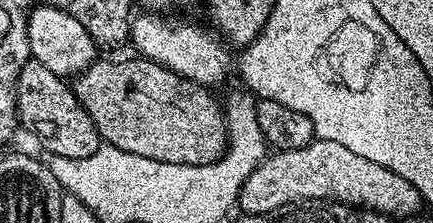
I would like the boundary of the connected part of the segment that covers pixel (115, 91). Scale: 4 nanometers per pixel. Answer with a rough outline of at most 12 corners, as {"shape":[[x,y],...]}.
{"shape":[[146,57],[97,60],[76,98],[101,139],[166,164],[228,148],[213,91]]}

